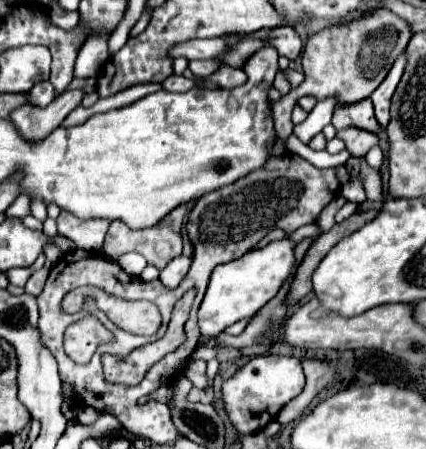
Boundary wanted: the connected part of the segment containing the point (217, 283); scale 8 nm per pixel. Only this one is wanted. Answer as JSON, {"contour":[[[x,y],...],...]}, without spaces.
{"contour":[[[290,238],[270,242],[260,250],[246,252],[242,258],[214,268],[204,300],[198,310],[198,326],[202,340],[210,340],[242,318],[254,316],[268,300],[272,300],[294,268],[294,242]]]}

